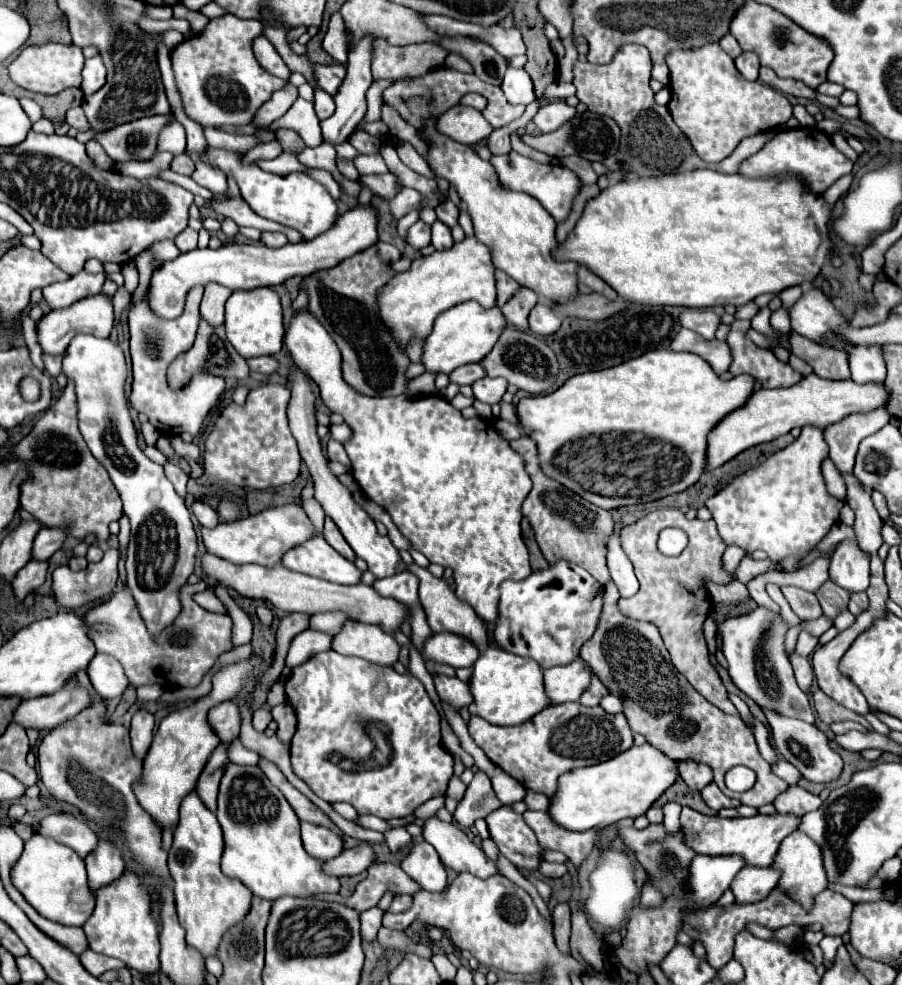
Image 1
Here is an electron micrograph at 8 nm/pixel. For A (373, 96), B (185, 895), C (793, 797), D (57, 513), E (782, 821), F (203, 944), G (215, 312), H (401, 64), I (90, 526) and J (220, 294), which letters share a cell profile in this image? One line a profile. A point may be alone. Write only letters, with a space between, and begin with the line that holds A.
A
B F
C
D I
E
G J
H

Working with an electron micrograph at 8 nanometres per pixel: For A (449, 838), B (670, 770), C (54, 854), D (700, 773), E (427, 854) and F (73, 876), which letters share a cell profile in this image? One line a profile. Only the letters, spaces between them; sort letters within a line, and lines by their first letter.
A
B
C F
D
E

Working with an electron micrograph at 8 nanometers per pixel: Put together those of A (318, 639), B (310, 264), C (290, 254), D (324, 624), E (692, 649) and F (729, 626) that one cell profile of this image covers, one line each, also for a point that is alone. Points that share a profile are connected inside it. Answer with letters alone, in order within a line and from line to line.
A
B C
D
E
F

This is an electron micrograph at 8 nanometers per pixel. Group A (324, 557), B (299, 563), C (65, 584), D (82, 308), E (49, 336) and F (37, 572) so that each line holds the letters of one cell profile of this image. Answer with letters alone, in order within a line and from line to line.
A B
C
D E
F

